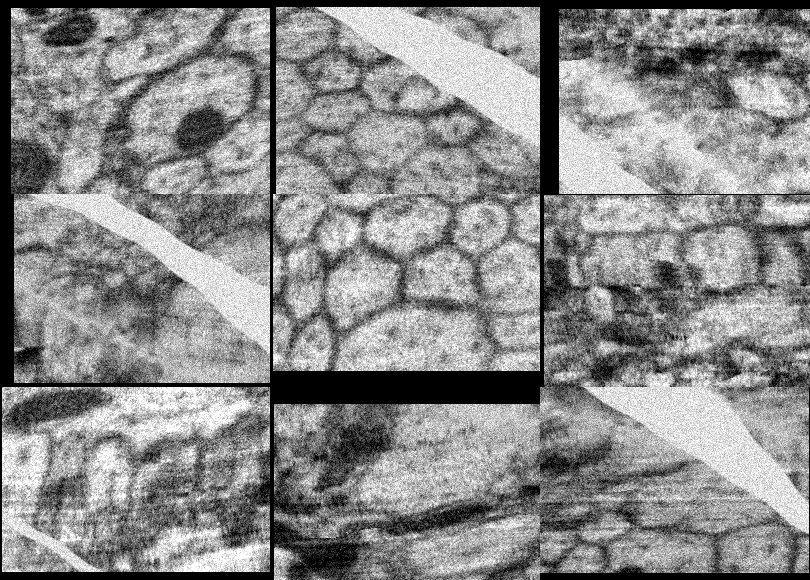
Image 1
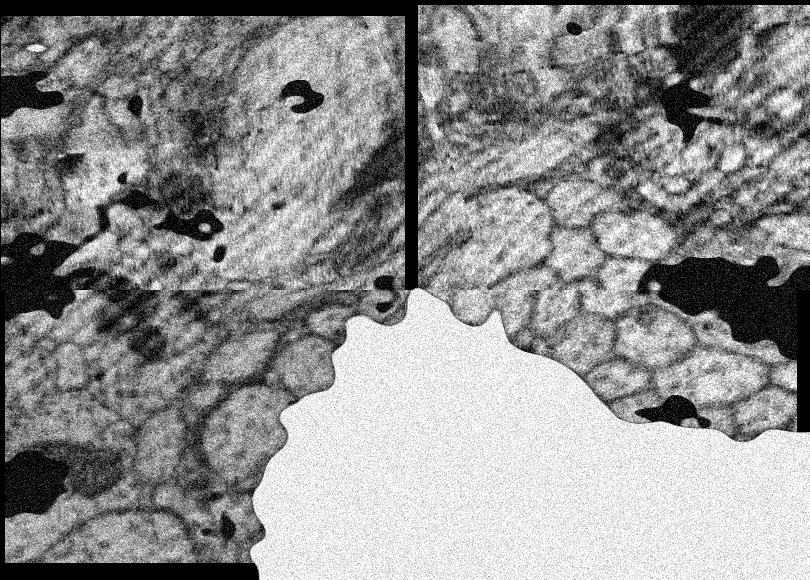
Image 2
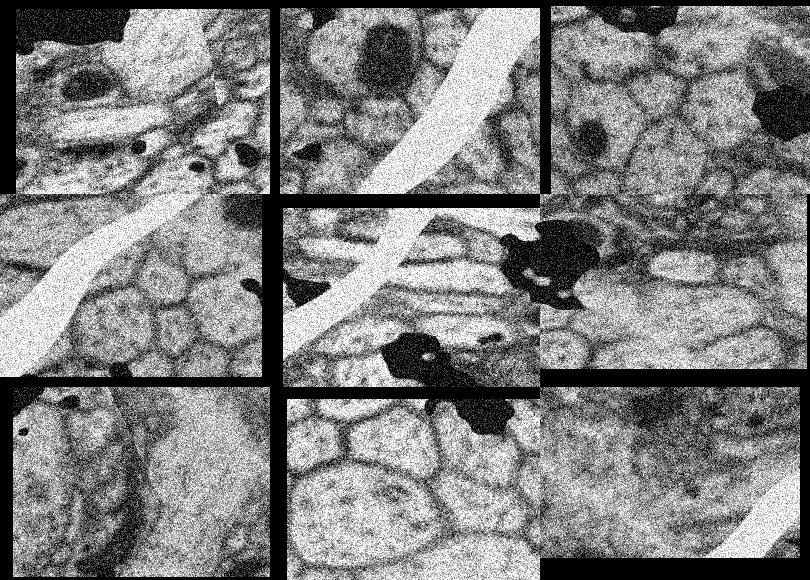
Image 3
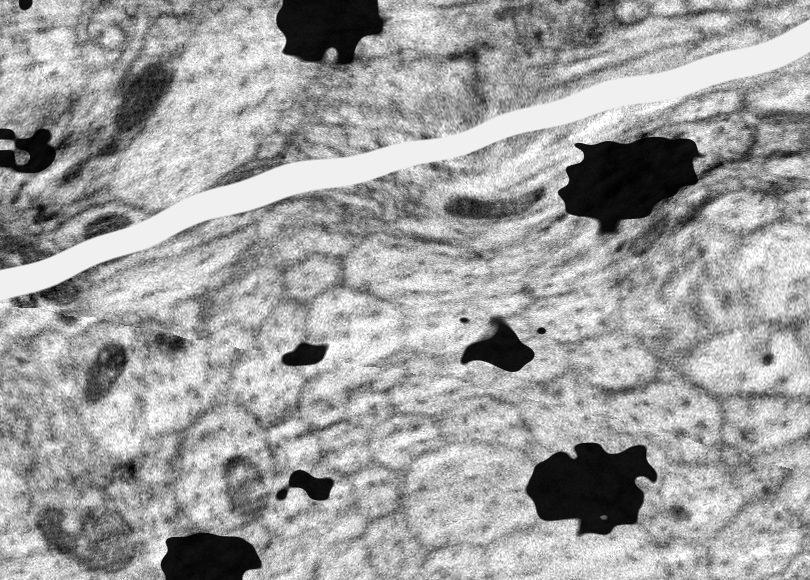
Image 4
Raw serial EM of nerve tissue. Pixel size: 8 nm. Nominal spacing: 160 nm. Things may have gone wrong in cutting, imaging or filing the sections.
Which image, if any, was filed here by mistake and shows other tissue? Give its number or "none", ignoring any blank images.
none

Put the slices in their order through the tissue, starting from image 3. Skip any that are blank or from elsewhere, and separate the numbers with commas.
3, 4, 1, 2

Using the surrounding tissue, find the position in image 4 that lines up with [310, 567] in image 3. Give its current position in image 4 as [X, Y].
[426, 555]

